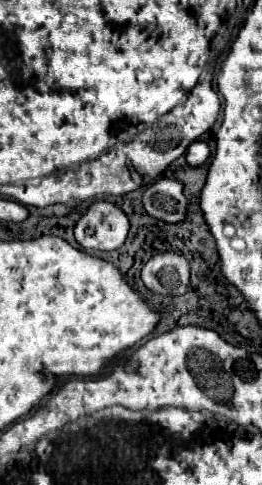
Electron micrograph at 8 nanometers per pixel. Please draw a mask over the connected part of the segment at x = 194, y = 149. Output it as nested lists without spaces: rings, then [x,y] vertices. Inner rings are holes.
[[[197,140],[197,142],[193,142],[193,144],[187,148],[185,158],[187,158],[187,164],[189,164],[189,166],[201,166],[201,164],[205,164],[207,158],[209,158],[209,146],[207,146],[205,142]]]

